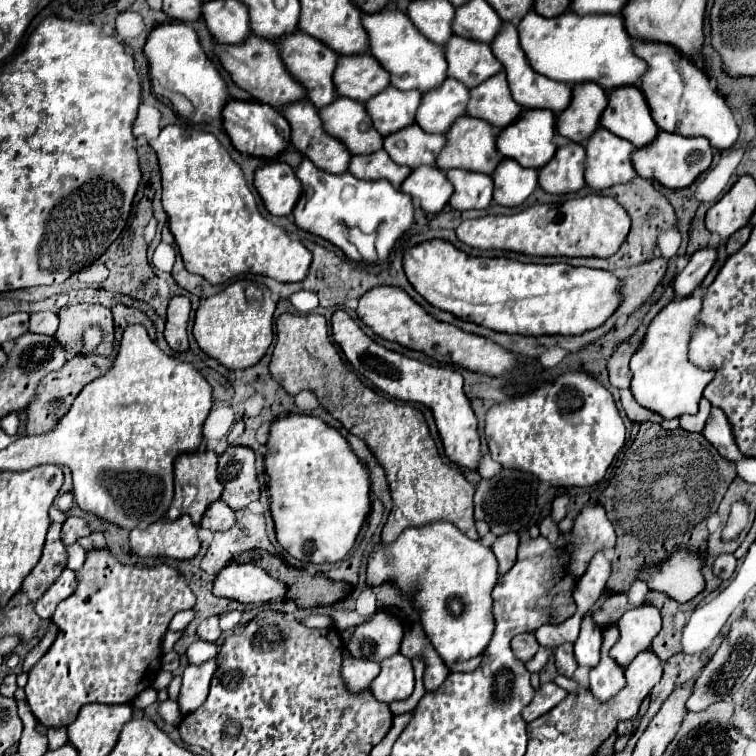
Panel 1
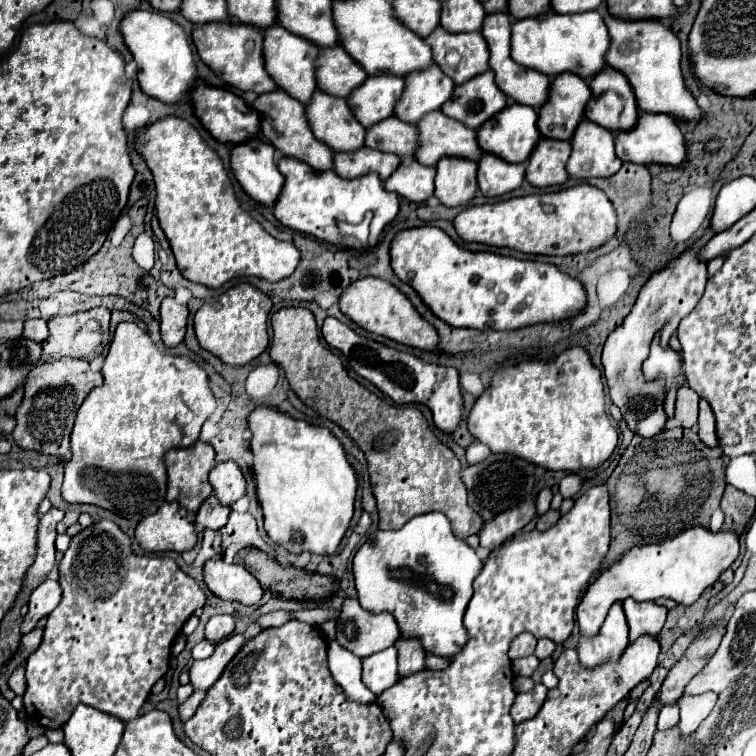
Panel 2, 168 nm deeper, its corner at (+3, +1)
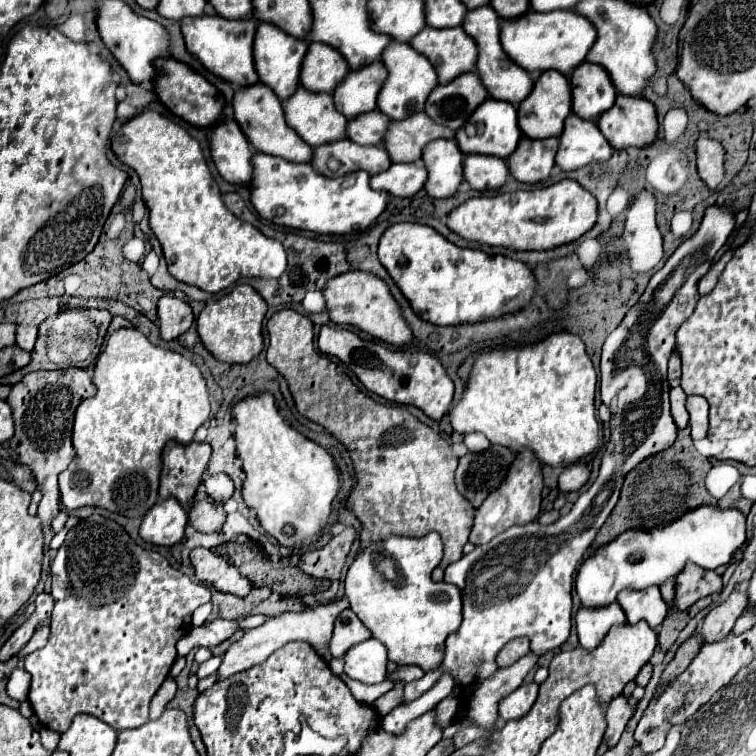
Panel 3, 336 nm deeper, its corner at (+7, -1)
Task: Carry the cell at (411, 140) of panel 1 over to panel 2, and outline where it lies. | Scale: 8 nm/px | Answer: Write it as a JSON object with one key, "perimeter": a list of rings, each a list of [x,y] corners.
{"perimeter":[[[392,116],[384,122],[378,122],[376,126],[366,128],[364,146],[382,152],[392,152],[398,156],[412,156],[418,146],[418,134],[412,124]]]}

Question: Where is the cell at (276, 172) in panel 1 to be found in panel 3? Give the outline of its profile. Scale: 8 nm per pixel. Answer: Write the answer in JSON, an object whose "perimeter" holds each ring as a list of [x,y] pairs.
{"perimeter":[[[226,118],[224,122],[214,126],[208,132],[210,140],[210,150],[214,164],[220,172],[220,176],[226,182],[240,184],[240,186],[250,186],[252,176],[254,176],[254,148],[248,144],[244,132],[240,132],[240,126],[236,120]]]}

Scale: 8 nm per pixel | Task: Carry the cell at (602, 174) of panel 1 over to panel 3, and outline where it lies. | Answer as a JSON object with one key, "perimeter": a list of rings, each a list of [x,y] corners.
{"perimeter":[[[570,114],[560,134],[556,164],[564,172],[570,172],[588,164],[608,162],[612,158],[612,152],[612,146],[608,144],[596,122],[582,120],[580,116]]]}

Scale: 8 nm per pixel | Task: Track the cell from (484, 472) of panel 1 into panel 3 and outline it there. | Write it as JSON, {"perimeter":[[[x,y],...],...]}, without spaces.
{"perimeter":[[[468,434],[468,436],[464,436],[464,444],[466,444],[466,448],[470,452],[482,452],[484,448],[490,446],[486,436],[482,436],[482,434]]]}

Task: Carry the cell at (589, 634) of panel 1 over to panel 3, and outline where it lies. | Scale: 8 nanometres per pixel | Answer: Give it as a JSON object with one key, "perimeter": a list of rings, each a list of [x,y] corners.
{"perimeter":[[[700,506],[694,512],[684,514],[676,522],[650,532],[628,530],[610,544],[602,546],[590,556],[578,570],[576,592],[584,608],[602,608],[616,600],[622,590],[644,590],[648,586],[662,586],[676,578],[686,564],[716,570],[718,566],[730,564],[734,552],[746,540],[746,518],[742,512],[730,508],[720,510],[712,506]]]}

